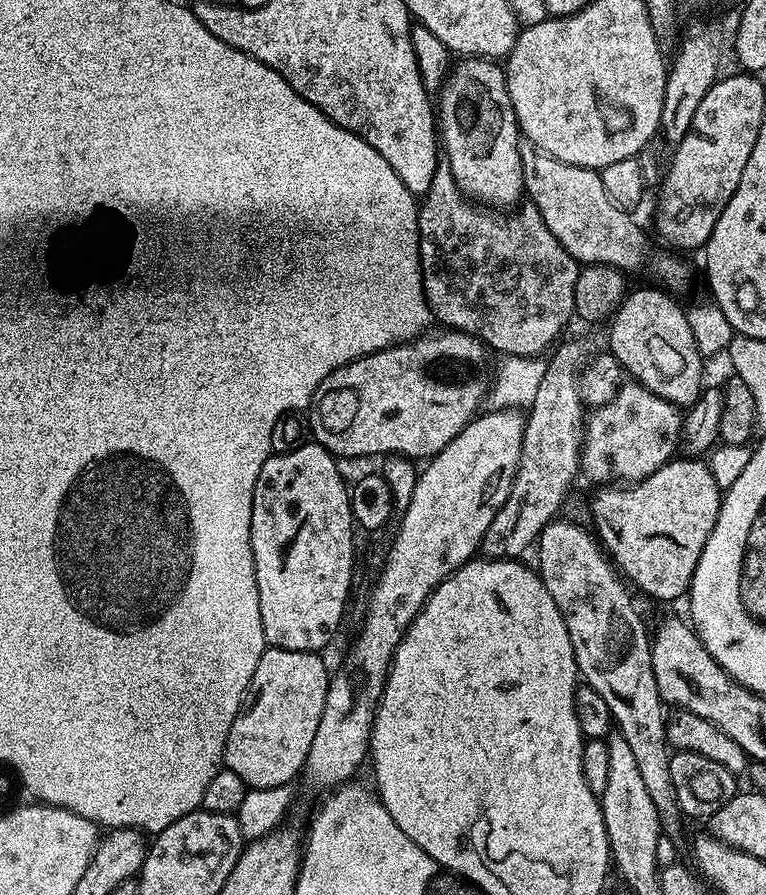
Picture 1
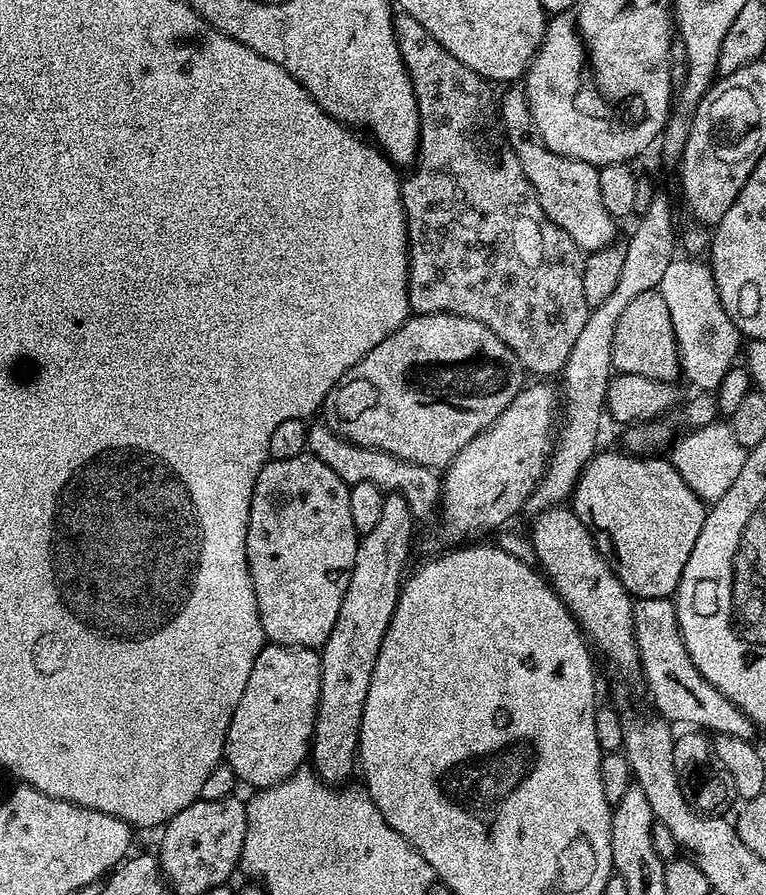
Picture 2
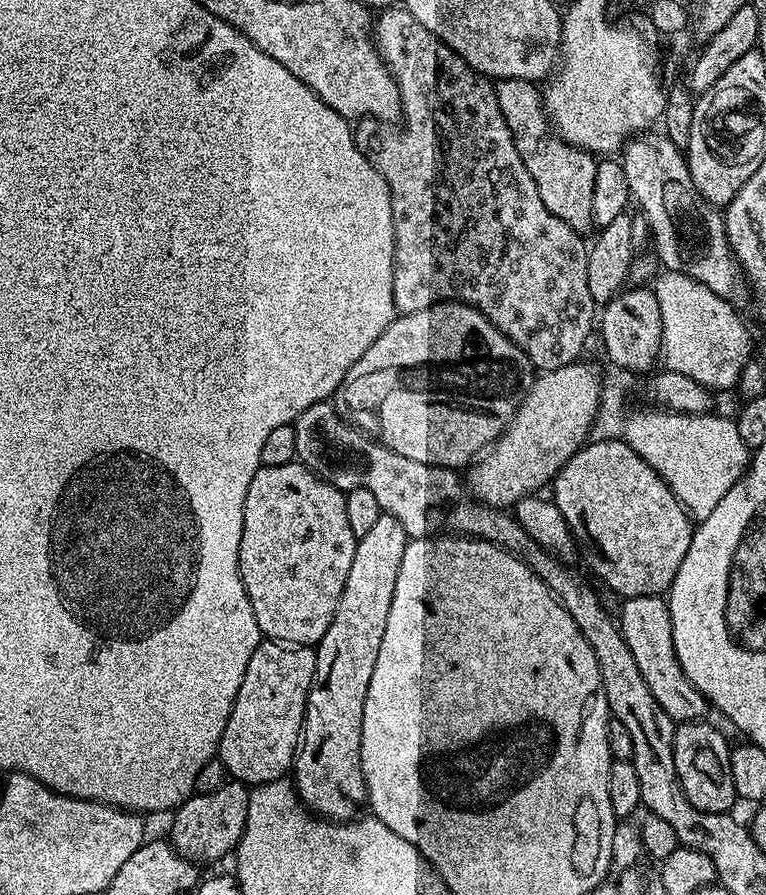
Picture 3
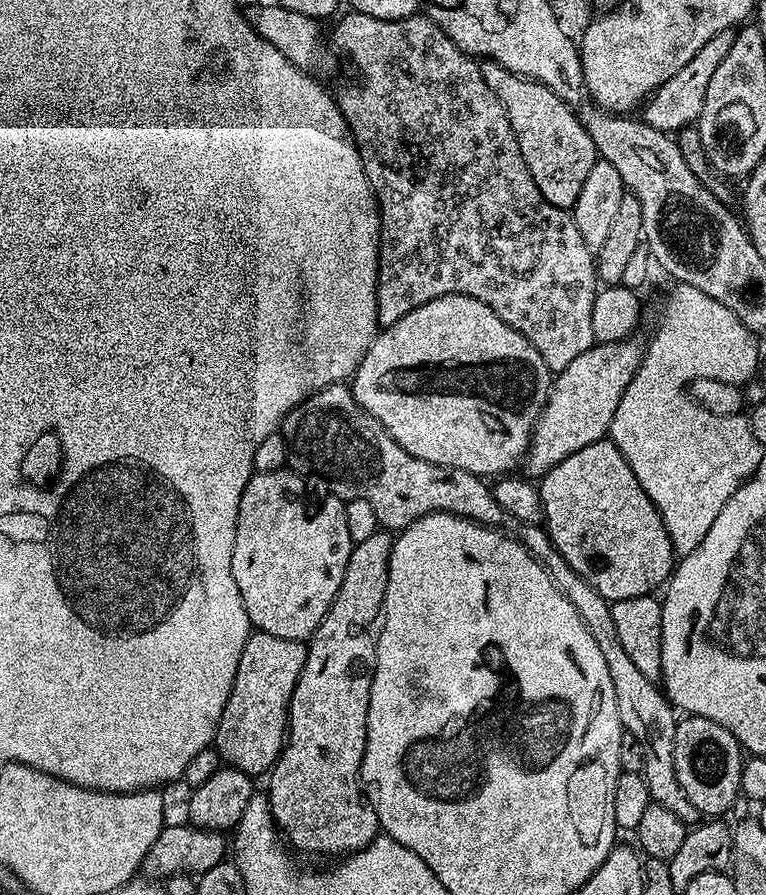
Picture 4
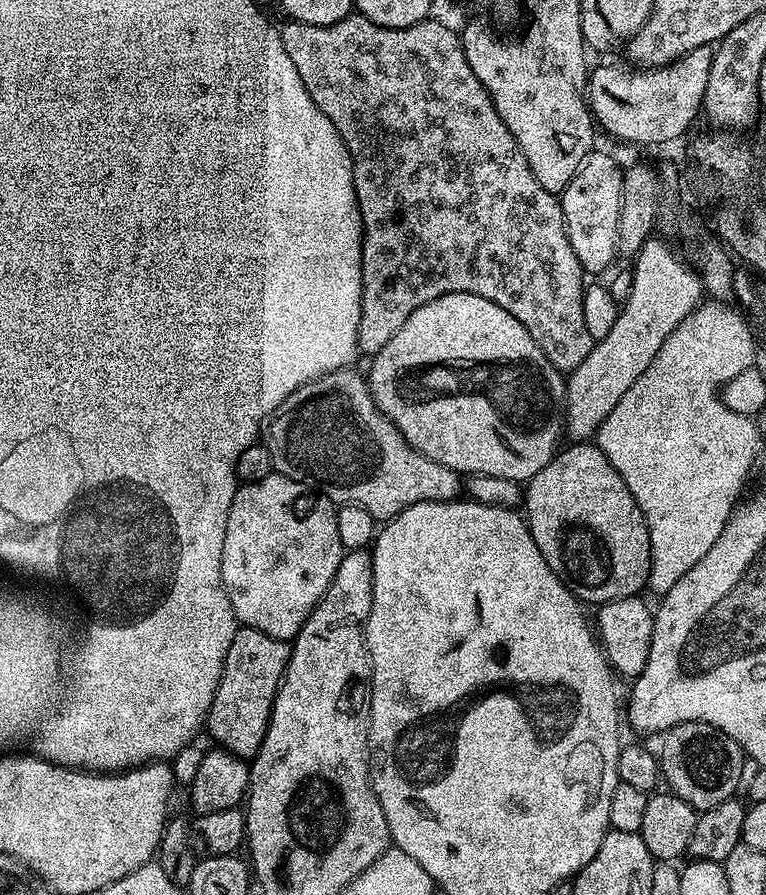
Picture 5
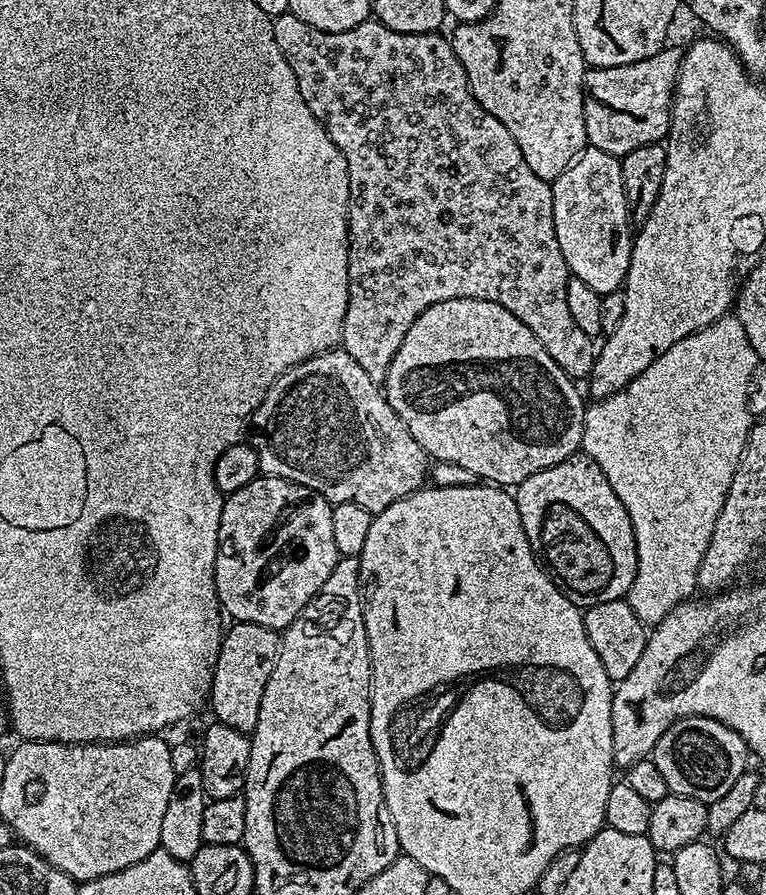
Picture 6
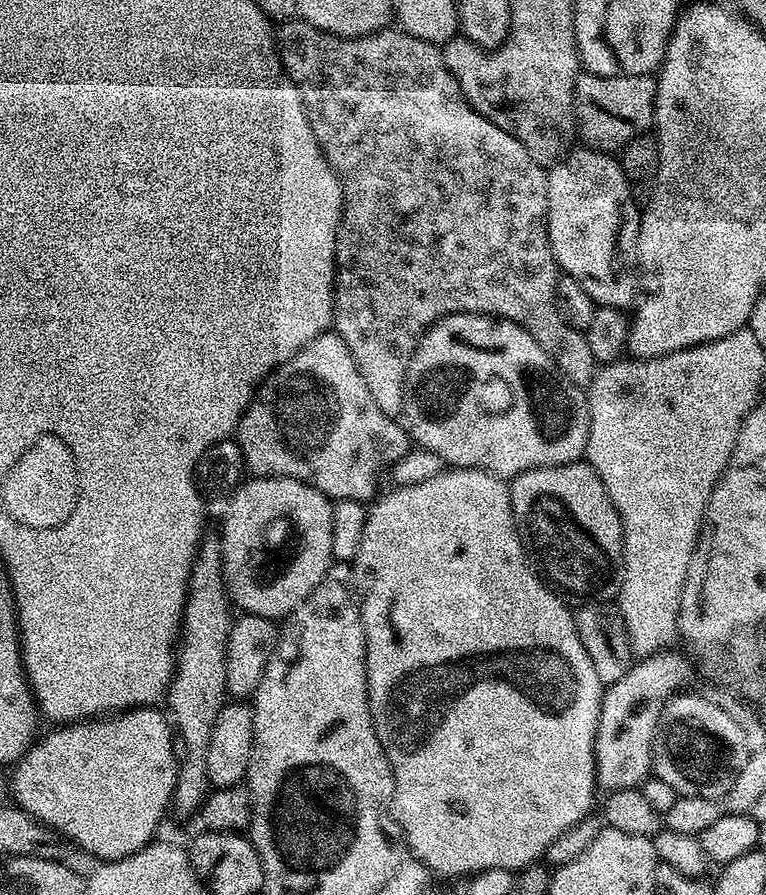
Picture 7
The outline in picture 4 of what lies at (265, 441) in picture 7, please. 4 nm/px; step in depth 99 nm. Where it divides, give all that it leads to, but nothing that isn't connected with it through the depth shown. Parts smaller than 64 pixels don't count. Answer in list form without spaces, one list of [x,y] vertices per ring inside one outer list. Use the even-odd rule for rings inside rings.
[[[347,383],[331,384],[321,392],[307,396],[297,408],[288,412],[282,425],[282,435],[288,446],[287,467],[291,471],[297,476],[313,476],[321,480],[331,495],[345,502],[370,502],[378,522],[385,529],[403,530],[418,518],[435,512],[448,512],[451,516],[461,516],[497,530],[503,529],[503,524],[507,522],[507,535],[517,540],[547,570],[554,586],[570,602],[570,606],[578,610],[578,618],[582,618],[594,642],[598,642],[598,650],[602,650],[602,658],[606,658],[606,667],[610,669],[610,682],[614,682],[621,729],[640,743],[644,755],[642,775],[650,790],[652,803],[666,806],[666,810],[672,810],[685,825],[697,823],[697,810],[690,798],[686,798],[674,770],[677,713],[663,691],[650,678],[646,678],[646,674],[642,674],[622,650],[618,630],[614,630],[612,604],[602,598],[590,582],[583,580],[562,558],[562,554],[558,554],[547,528],[540,524],[524,524],[518,518],[509,516],[502,506],[498,506],[491,487],[481,477],[466,470],[431,464],[402,450],[402,446],[390,438],[388,431],[376,419],[357,406]]]

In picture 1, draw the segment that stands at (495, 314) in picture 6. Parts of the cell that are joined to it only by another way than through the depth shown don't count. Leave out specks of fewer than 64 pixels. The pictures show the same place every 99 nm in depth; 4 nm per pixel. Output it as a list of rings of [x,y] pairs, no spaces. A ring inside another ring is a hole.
[[[432,330],[411,342],[363,356],[330,373],[322,386],[318,386],[311,402],[315,443],[337,458],[395,454],[424,462],[454,442],[487,401],[494,379],[494,364],[488,361],[489,349],[476,336],[455,330],[439,331]]]

